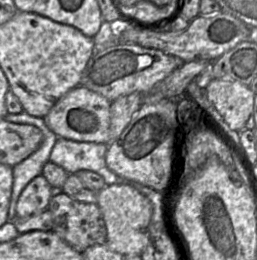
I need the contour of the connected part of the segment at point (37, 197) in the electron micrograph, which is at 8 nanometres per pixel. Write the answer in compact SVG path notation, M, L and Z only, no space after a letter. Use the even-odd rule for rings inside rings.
M41 175L33 178L21 192L16 203L16 216L28 218L47 209L54 190Z

